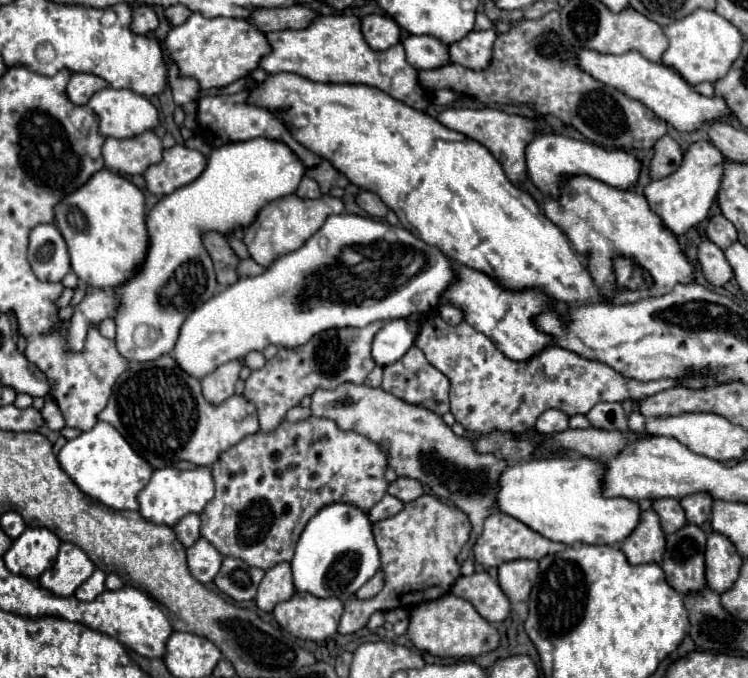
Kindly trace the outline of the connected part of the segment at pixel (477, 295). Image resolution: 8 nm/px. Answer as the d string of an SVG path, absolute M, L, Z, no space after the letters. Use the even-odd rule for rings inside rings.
M461 263L453 265L455 269L455 281L441 293L439 305L451 303L453 307L461 309L465 315L465 321L477 329L479 333L485 333L497 349L501 349L507 357L513 357L515 361L525 361L525 357L533 357L537 349L545 349L545 345L553 343L549 337L541 337L537 329L533 329L533 313L541 313L545 305L549 305L549 297L545 297L541 291L525 291L525 293L509 293L497 285L491 277L485 277L485 273L477 273L475 269L469 269Z

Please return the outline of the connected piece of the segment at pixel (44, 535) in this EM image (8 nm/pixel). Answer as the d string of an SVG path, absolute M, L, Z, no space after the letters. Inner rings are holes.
M45 527L25 529L3 555L5 567L15 575L31 579L39 577L45 569L49 569L49 565L53 565L59 545L59 537Z

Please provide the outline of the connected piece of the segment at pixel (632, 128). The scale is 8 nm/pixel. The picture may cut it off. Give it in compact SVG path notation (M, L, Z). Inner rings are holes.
M559 11L547 13L539 21L513 23L507 33L497 35L491 65L485 71L471 71L449 63L433 71L419 71L419 85L423 89L453 89L481 103L527 105L541 115L553 115L561 123L577 129L585 139L603 149L651 149L657 139L667 133L667 123L645 109L641 103L625 97L621 91L595 81L585 71L577 69L577 61L547 57L537 51L545 31L561 31Z

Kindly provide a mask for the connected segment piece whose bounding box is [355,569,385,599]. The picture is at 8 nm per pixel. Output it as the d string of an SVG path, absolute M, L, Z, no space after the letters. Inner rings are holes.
M379 569L355 595L359 597L359 599L369 599L369 597L375 597L381 589L383 589L383 579L385 579L385 573Z

